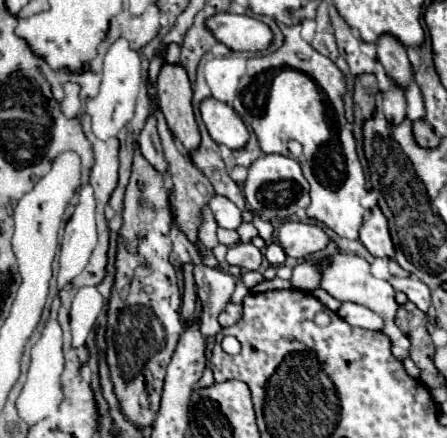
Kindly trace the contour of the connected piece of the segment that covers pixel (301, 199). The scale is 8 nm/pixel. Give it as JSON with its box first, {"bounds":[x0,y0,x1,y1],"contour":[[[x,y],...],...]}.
{"bounds":[244,155,310,221],"contour":[[[264,155],[248,169],[248,179],[244,183],[244,197],[250,209],[266,221],[288,219],[298,209],[306,209],[310,205],[308,181],[302,175],[298,161],[286,155]]]}

